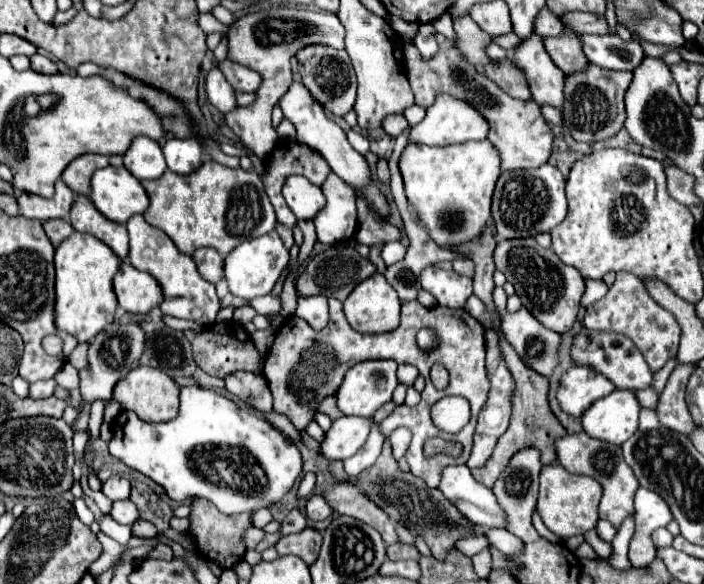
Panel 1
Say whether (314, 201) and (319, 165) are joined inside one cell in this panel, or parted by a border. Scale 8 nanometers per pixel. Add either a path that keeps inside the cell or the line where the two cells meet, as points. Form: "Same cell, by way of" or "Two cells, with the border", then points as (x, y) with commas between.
Two cells, with the border (290, 176), (305, 175), (313, 184), (320, 185)

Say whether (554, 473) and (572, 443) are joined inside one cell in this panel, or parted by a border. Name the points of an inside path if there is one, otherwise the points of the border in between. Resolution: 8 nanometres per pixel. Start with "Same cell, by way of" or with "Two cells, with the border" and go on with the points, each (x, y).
Two cells, with the border (556, 463), (561, 464), (571, 474), (590, 476), (601, 484), (602, 498), (598, 507), (600, 519)

